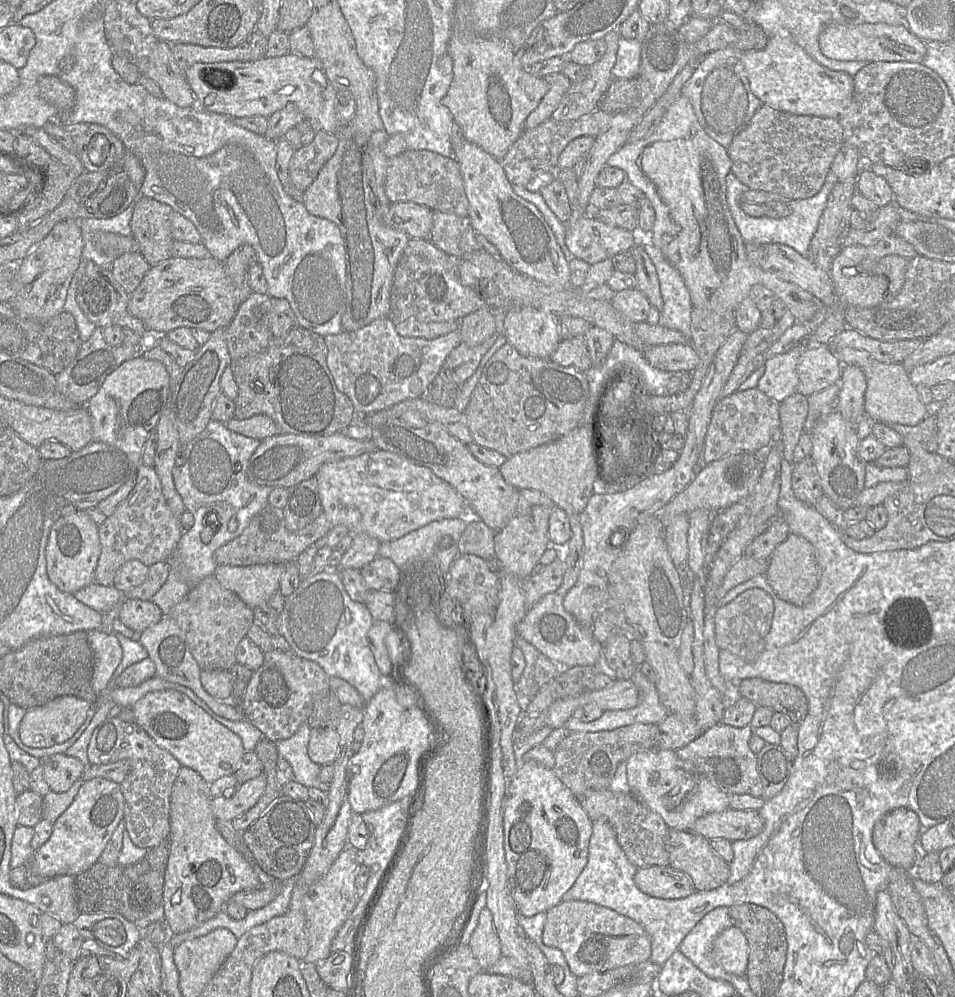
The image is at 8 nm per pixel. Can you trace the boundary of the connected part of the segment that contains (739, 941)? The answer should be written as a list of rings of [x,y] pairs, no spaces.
[[[736,926],[723,930],[714,940],[712,962],[734,975],[745,975],[748,965],[749,945]]]

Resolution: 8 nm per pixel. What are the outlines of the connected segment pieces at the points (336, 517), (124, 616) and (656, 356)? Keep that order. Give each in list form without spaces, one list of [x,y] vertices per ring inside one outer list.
[[[375,450],[324,464],[315,478],[323,513],[332,526],[343,525],[350,534],[364,533],[381,543],[438,520],[462,518],[468,525],[472,519],[479,519],[450,484],[430,469],[391,452]]]
[[[125,599],[119,604],[117,619],[134,632],[143,632],[158,623],[164,615],[151,601]]]
[[[690,343],[648,346],[641,352],[651,366],[661,371],[692,372],[700,362]]]

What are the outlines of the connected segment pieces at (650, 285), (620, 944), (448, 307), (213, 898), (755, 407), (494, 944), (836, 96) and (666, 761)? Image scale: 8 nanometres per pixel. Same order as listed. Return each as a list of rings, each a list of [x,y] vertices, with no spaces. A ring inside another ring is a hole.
[[[640,244],[634,245],[630,252],[636,263],[634,275],[637,280],[637,288],[647,297],[651,306],[662,311],[664,303],[657,271],[652,260]]]
[[[562,901],[550,908],[542,938],[547,946],[563,952],[571,972],[577,977],[645,962],[651,957],[651,940],[640,924],[610,908],[591,902]]]
[[[410,238],[394,273],[390,294],[388,318],[394,325],[406,321],[449,322],[486,306],[486,302],[473,287],[464,285],[459,276],[459,262],[448,262],[450,255],[439,250],[426,239]]]
[[[182,766],[170,797],[169,855],[163,889],[164,918],[174,934],[187,932],[216,916],[235,893],[261,886],[252,866],[217,831],[211,800],[209,784],[199,773]]]
[[[757,388],[736,391],[716,404],[702,450],[702,459],[710,464],[742,452],[766,451],[773,445],[772,432],[780,428],[780,404]]]
[[[484,907],[479,915],[469,946],[479,961],[482,971],[489,969],[501,956],[501,945],[495,931],[491,911]]]
[[[771,36],[762,50],[742,52],[741,61],[752,93],[776,110],[837,119],[852,102],[853,76],[819,64],[789,37]]]
[[[659,748],[642,750],[632,754],[625,762],[631,793],[648,808],[656,812],[669,829],[693,831],[694,823],[698,818],[709,813],[722,812],[730,807],[730,798],[733,794],[721,791],[692,765],[680,760],[674,750]]]

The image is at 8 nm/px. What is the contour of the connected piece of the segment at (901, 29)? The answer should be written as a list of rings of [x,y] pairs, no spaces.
[[[863,23],[845,25],[827,24],[818,37],[819,47],[824,56],[840,61],[908,61],[922,63],[926,42],[915,36],[906,25],[886,23]]]

